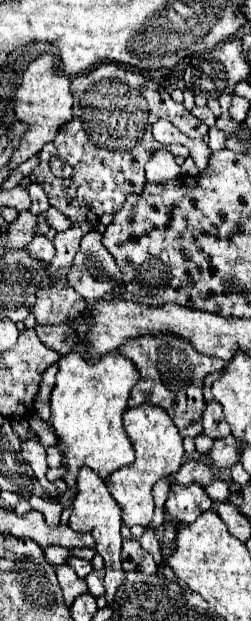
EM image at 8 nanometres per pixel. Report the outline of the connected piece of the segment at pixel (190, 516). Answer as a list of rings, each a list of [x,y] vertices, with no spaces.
[[[173,484],[169,490],[169,498],[165,502],[165,512],[171,516],[171,520],[165,526],[165,544],[163,544],[163,564],[167,564],[169,552],[173,552],[173,536],[177,534],[179,524],[191,524],[197,520],[197,516],[205,510],[209,510],[213,500],[205,494],[203,486],[199,484]]]

